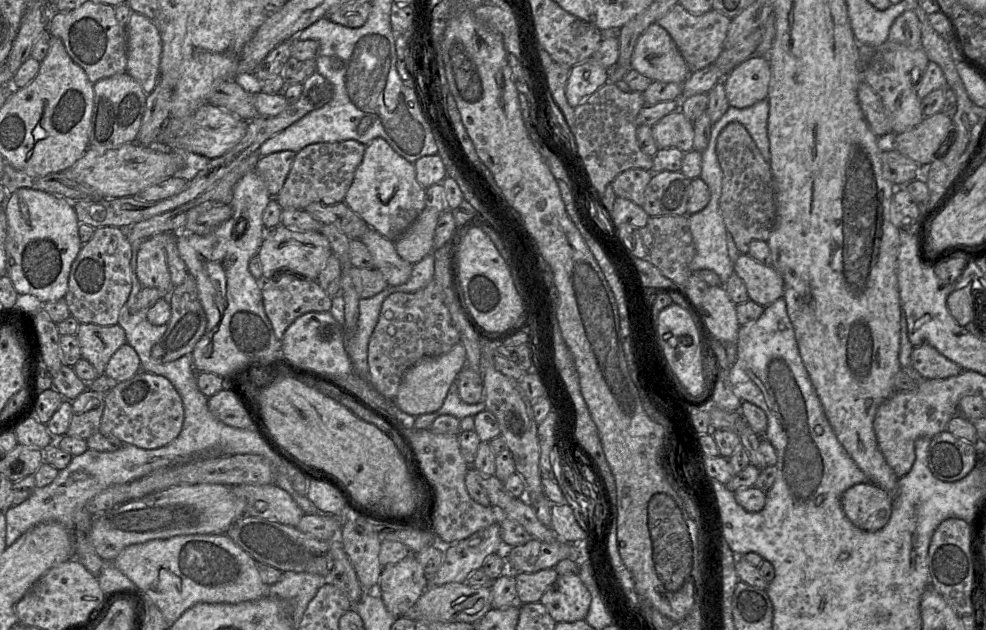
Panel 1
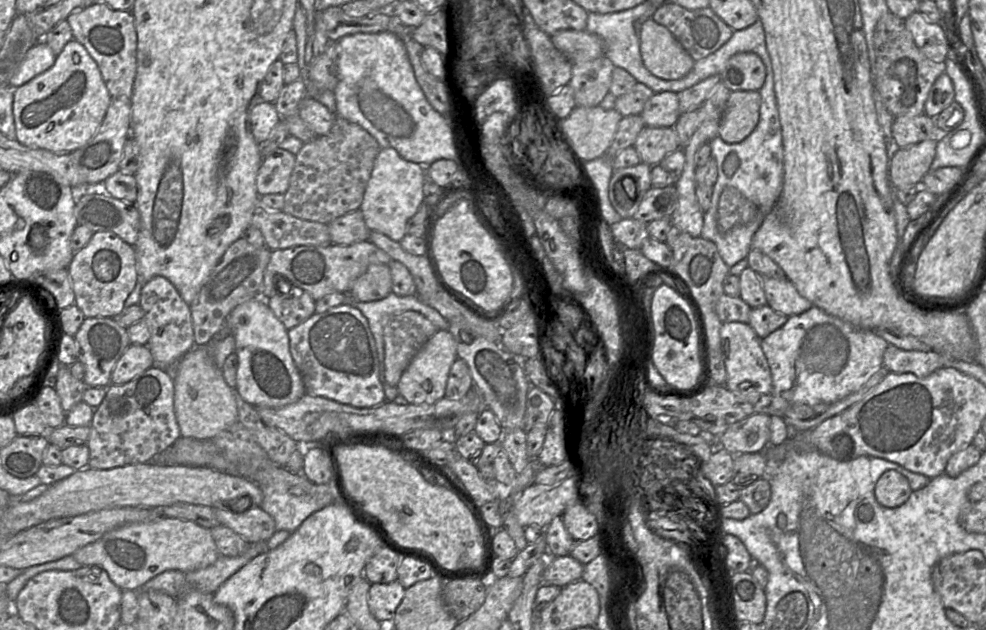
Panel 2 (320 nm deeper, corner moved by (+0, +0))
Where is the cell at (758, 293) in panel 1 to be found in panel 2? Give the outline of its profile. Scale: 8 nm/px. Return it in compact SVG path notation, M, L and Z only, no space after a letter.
M761 277L767 305L787 317L801 314L813 305L801 296L793 283L787 278Z

